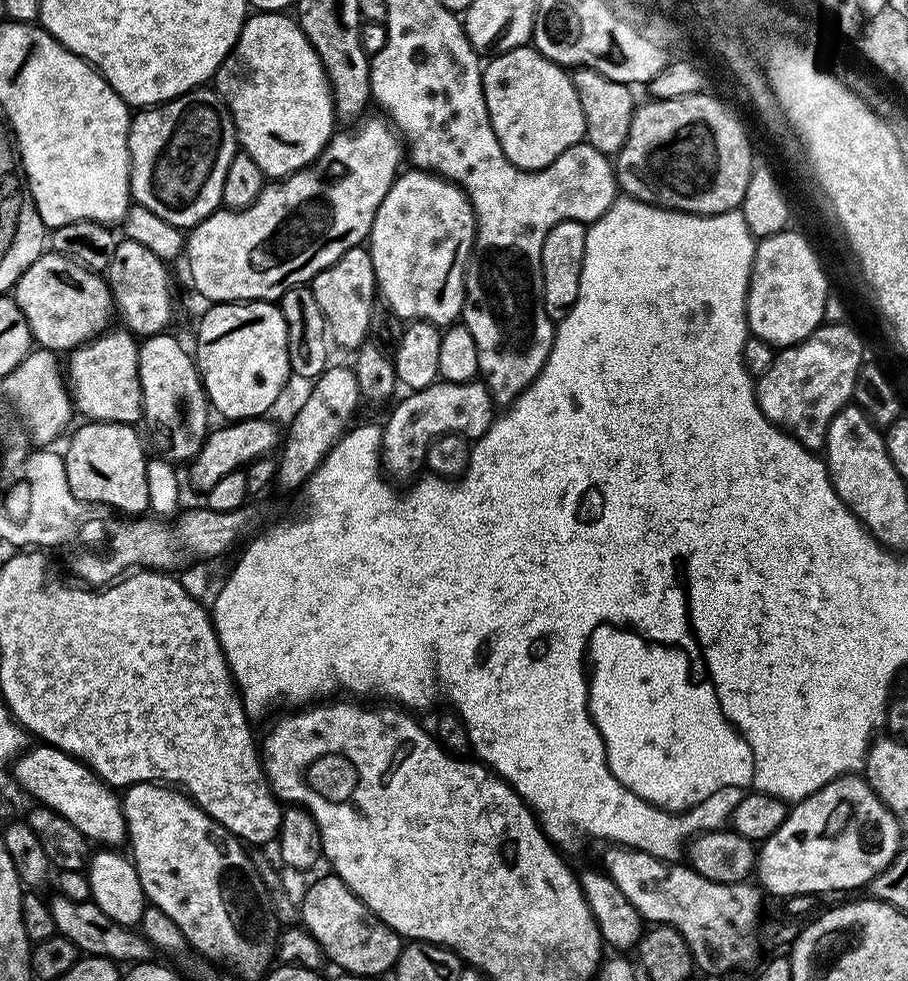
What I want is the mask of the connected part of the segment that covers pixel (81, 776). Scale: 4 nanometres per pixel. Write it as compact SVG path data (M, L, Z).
M51 746L29 747L20 753L11 765L10 772L16 775L20 788L29 792L36 799L37 805L54 810L74 826L89 842L100 843L100 846L120 846L128 839L128 824L124 820L124 805L121 797L109 785L105 784L91 768L86 767L81 760L75 760L70 754Z

